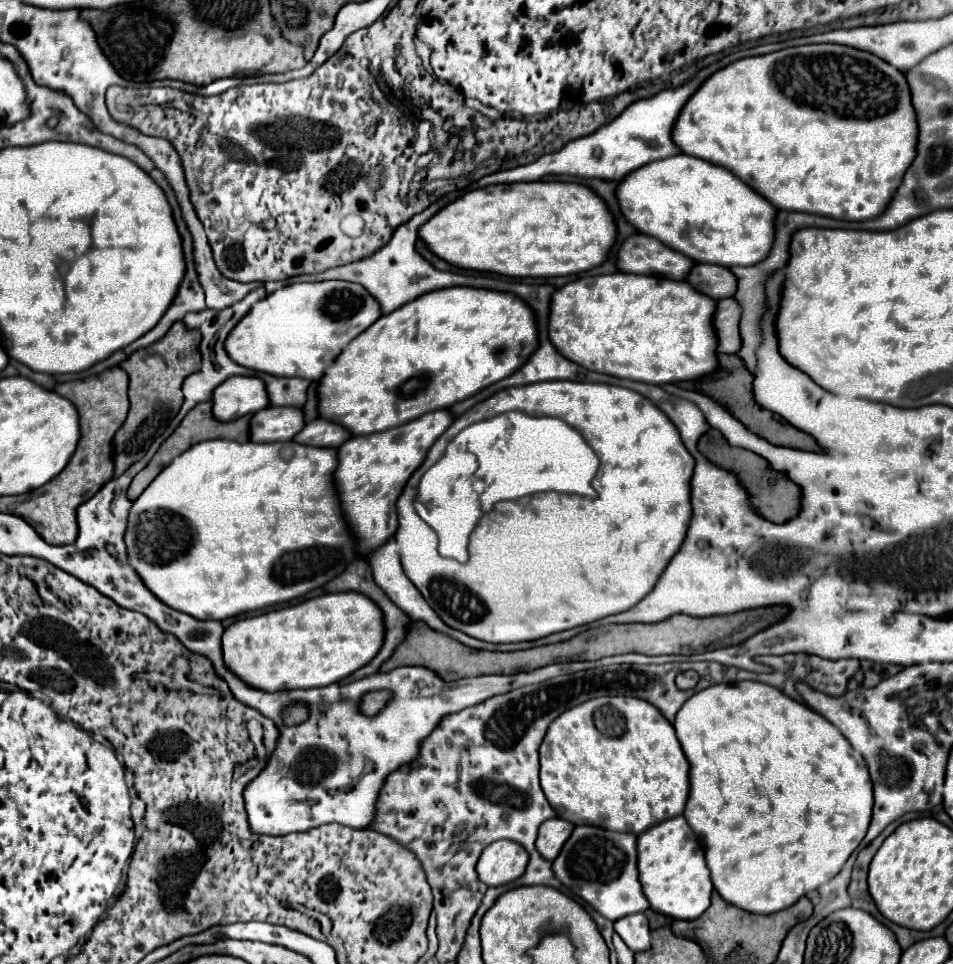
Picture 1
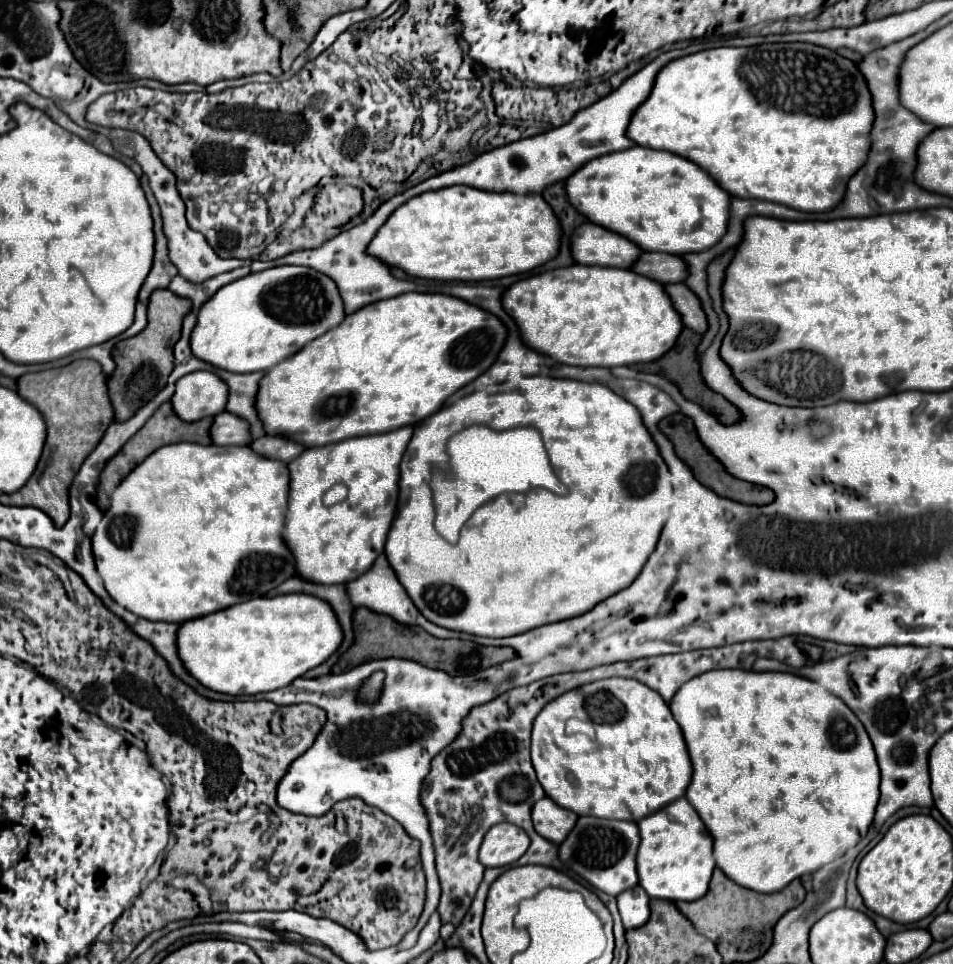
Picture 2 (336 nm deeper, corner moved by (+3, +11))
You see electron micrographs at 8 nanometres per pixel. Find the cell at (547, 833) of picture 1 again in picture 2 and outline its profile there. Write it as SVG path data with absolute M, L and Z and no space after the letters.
M543 797L535 807L533 807L533 825L535 831L549 839L551 843L563 843L573 825L577 823L577 815L569 809L557 807L549 797Z

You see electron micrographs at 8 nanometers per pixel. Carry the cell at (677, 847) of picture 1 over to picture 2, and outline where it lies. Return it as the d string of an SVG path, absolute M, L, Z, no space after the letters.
M681 797L675 803L669 803L661 811L641 819L641 845L637 851L637 873L639 885L653 899L669 901L695 901L707 893L715 861L711 855L713 837L707 831L705 823L693 809L693 805Z

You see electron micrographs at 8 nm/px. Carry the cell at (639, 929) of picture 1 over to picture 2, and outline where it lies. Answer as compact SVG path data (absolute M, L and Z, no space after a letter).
M635 885L629 891L617 895L619 913L625 929L635 929L647 923L649 919L649 895L641 885Z

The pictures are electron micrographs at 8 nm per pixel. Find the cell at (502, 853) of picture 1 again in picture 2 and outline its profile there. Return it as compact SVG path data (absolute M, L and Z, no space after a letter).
M513 823L493 825L481 845L479 861L485 867L505 867L515 863L529 847L527 833Z

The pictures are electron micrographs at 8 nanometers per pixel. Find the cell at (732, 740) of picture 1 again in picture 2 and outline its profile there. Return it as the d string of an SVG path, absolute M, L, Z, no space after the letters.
M713 669L685 683L685 687L681 687L681 691L677 691L677 695L671 699L669 707L671 707L671 713L675 715L675 721L679 723L683 731L691 763L693 763L693 781L685 797L695 807L695 811L701 815L703 823L713 835L713 843L715 843L713 857L715 857L717 867L737 885L753 889L757 893L781 891L793 879L805 873L815 873L823 865L835 861L847 849L853 849L867 835L869 825L875 815L877 801L879 801L879 765L875 759L875 751L857 715L835 693L831 693L823 685L788 672L758 672L743 671L743 669L717 669L715 671Z

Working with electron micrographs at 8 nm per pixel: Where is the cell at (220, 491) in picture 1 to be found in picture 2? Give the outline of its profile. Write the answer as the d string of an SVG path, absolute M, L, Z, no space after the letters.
M173 443L173 445L165 445L157 449L117 485L117 489L111 495L111 505L105 511L107 527L103 531L97 531L99 537L95 535L91 537L95 567L107 593L113 599L117 599L119 605L123 605L127 611L135 613L137 617L143 617L149 621L183 623L183 621L249 601L253 597L263 597L267 591L275 589L285 579L291 579L295 575L295 563L281 539L285 513L287 513L287 493L289 493L287 477L289 477L289 471L285 463L273 463L273 459L261 459L261 455L253 455L249 447L213 447L213 445L197 445L197 443Z

